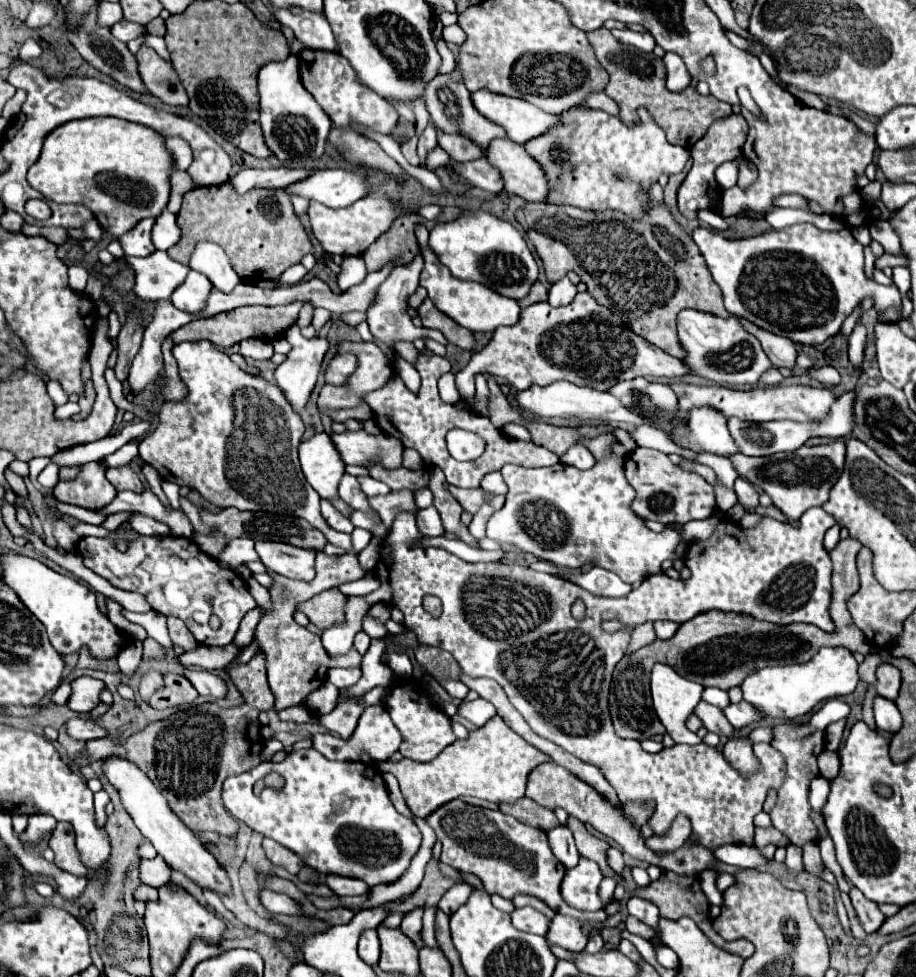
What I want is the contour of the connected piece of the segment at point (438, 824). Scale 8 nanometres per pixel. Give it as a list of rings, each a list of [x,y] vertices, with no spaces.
[[[459,799],[439,807],[439,811],[427,817],[427,823],[435,829],[437,839],[443,843],[441,863],[461,871],[471,873],[481,879],[487,893],[499,893],[511,899],[517,893],[529,893],[543,899],[555,913],[569,915],[579,921],[605,921],[607,911],[579,911],[567,905],[561,897],[561,881],[565,877],[565,867],[555,859],[551,847],[547,843],[547,835],[541,829],[523,825],[515,821],[511,815],[501,811],[485,809],[467,805]]]

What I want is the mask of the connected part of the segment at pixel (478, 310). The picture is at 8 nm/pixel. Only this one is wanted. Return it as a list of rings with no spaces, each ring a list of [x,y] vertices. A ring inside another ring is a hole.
[[[416,225],[415,234],[420,248],[420,252],[425,259],[425,267],[421,271],[421,285],[427,289],[429,299],[435,303],[435,307],[439,311],[443,311],[445,315],[449,315],[451,319],[455,319],[461,327],[467,327],[469,331],[495,331],[499,325],[515,325],[519,321],[519,305],[517,301],[503,297],[495,291],[491,291],[489,287],[481,285],[481,283],[473,283],[473,281],[461,281],[455,279],[447,267],[443,267],[439,263],[439,259],[435,259],[435,255],[431,253],[428,245],[429,231],[424,225]]]

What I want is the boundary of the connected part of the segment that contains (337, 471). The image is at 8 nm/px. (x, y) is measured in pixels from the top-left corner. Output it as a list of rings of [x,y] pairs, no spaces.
[[[317,433],[303,441],[299,445],[299,461],[307,483],[323,499],[335,499],[345,463],[339,459],[335,447],[331,447],[331,437],[327,433]]]

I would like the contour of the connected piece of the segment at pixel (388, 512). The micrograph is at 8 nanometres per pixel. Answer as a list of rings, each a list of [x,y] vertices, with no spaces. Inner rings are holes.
[[[409,489],[391,491],[389,495],[383,495],[383,497],[369,497],[369,505],[371,505],[373,511],[379,513],[381,521],[385,523],[387,535],[397,513],[401,513],[401,511],[417,511],[415,501],[413,501],[413,493]]]

